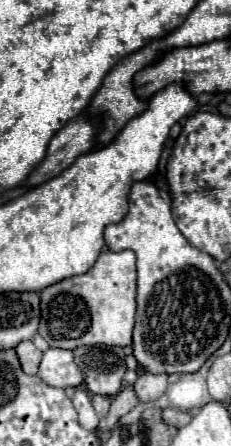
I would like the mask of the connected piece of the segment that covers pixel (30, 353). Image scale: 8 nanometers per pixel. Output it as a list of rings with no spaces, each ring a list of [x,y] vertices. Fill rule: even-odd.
[[[24,340],[16,346],[16,354],[20,358],[20,364],[22,364],[22,370],[26,374],[36,374],[38,372],[38,364],[40,364],[40,358],[42,358],[42,352],[30,342],[30,340]]]

